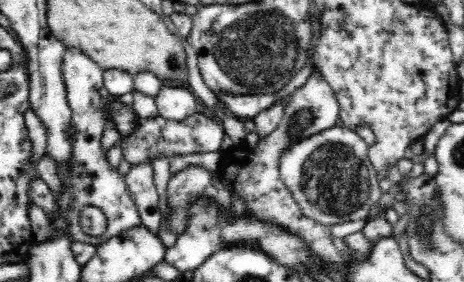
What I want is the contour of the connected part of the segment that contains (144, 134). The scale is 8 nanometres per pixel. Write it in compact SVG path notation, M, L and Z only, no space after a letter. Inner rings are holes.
M196 113L182 122L172 122L156 117L156 119L138 119L136 131L122 143L123 157L128 163L142 163L146 159L153 160L158 153L162 155L186 155L186 153L212 153L222 152L220 145L225 133L222 126L213 118L208 118L203 113Z

